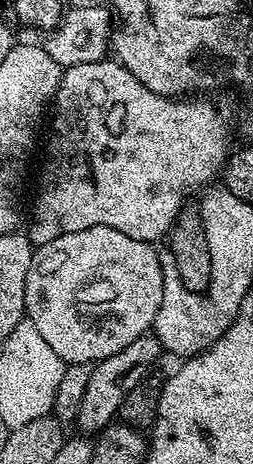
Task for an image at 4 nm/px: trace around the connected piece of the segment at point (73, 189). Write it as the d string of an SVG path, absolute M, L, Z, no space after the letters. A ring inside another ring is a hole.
M104 59L99 62L93 63L81 63L79 66L71 66L66 68L61 75L61 82L59 83L59 87L57 88L57 95L53 99L53 103L51 106L51 117L53 113L53 142L49 145L49 158L45 161L45 166L41 169L41 186L37 189L37 198L33 201L33 210L28 210L27 213L27 236L30 241L33 242L34 246L38 245L46 245L47 243L51 243L51 239L59 239L59 235L71 235L75 231L87 231L87 227L95 227L98 225L99 227L111 227L115 231L123 231L123 235L131 235L131 239L139 239L140 241L148 241L150 243L157 243L157 240L164 238L166 234L169 232L169 228L173 226L175 223L175 219L181 214L182 209L186 208L188 199L192 193L200 194L202 190L206 187L212 186L214 184L213 181L222 176L223 166L226 161L229 159L229 154L231 152L231 144L229 145L229 117L224 113L223 110L220 109L219 106L216 105L213 101L204 101L204 96L201 95L193 95L188 99L178 99L175 97L164 97L163 95L155 95L155 91L147 91L147 87L143 87L143 83L139 83L139 79L135 79L135 75L131 75L131 71L127 71L124 67L122 67L120 61L116 59Z

